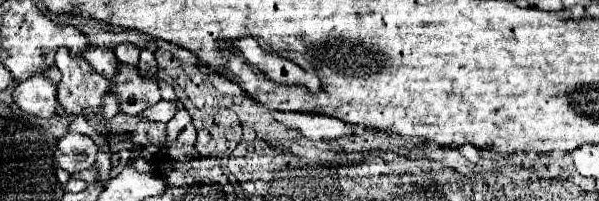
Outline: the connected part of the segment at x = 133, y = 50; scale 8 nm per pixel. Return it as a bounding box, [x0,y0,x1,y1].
[114,43,140,65]

